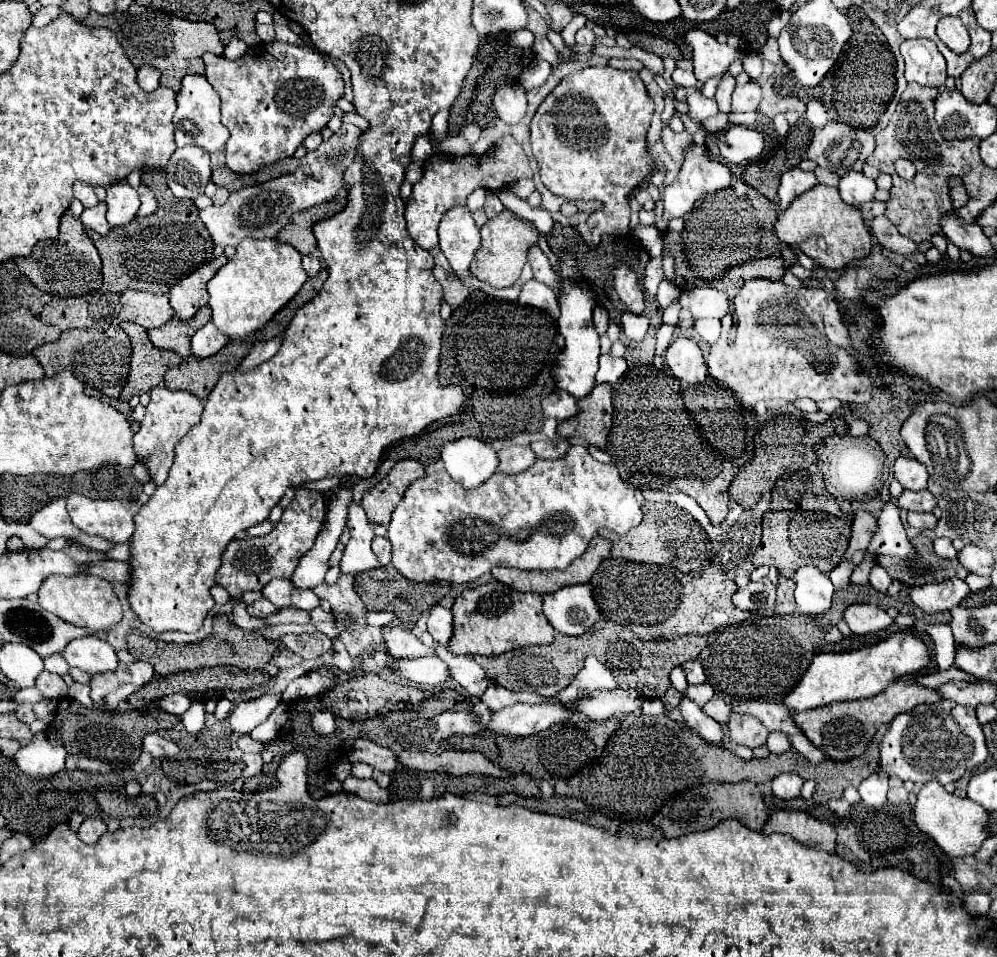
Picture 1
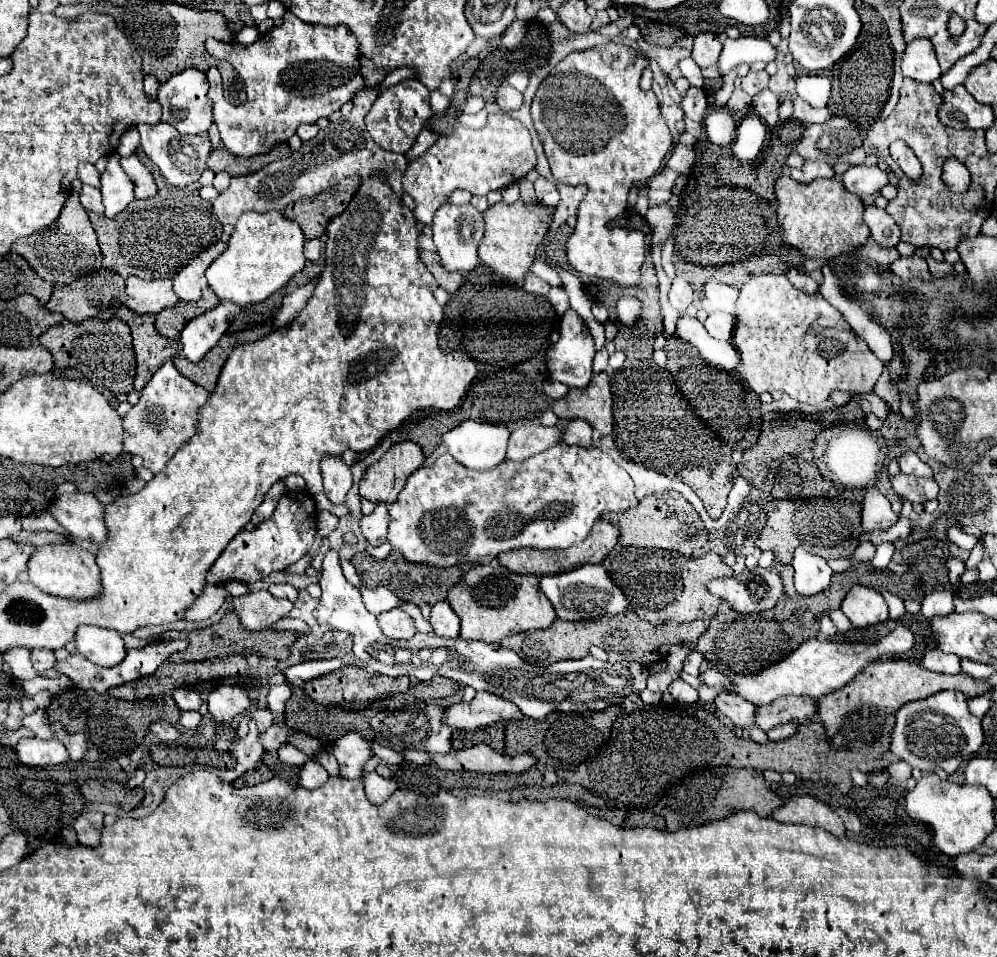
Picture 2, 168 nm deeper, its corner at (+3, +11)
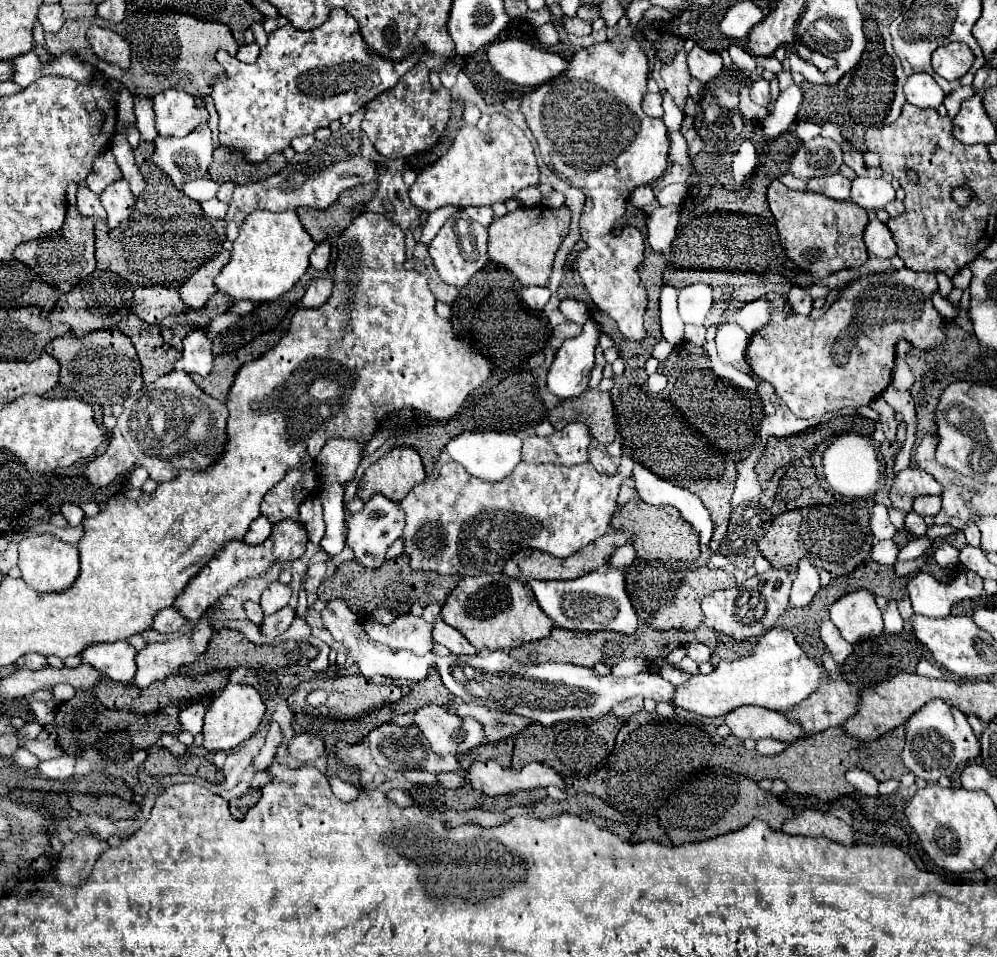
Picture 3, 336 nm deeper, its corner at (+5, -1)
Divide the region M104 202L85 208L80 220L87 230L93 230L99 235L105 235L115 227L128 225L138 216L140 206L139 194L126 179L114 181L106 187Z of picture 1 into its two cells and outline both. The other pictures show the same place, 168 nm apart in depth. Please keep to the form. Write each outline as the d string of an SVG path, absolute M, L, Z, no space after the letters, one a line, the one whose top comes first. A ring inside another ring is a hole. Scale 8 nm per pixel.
M126 179L114 181L106 187L106 219L111 228L128 225L138 216L139 194Z
M99 202L98 205L85 208L80 215L80 220L87 230L93 230L99 233L99 235L105 235L112 229L106 219L106 203Z

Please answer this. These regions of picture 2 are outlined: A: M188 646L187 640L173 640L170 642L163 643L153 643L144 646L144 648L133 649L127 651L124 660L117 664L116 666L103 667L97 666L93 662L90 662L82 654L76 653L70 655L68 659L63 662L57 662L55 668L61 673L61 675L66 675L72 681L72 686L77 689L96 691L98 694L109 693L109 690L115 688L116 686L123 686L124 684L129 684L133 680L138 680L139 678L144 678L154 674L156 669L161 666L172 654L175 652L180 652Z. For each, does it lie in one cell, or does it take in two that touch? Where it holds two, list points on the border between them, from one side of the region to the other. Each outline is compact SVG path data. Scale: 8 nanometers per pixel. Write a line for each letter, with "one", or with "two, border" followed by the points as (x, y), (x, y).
A: one

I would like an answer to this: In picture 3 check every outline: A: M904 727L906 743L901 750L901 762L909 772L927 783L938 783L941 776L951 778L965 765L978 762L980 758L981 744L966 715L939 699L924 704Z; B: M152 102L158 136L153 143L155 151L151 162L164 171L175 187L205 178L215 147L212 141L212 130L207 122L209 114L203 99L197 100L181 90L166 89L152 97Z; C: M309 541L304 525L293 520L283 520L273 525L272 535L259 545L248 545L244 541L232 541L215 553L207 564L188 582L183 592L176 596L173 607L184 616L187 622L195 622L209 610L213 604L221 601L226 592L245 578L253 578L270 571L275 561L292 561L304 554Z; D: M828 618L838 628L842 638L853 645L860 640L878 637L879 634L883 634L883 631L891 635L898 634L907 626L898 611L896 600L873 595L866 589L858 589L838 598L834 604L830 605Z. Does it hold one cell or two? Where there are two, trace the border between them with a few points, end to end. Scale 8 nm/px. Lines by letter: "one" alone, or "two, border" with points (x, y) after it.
A: one
B: two, border (206, 122), (204, 121), (181, 137), (158, 135)
C: one
D: two, border (875, 595), (874, 601), (882, 616), (883, 630)

